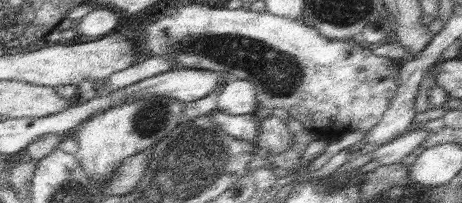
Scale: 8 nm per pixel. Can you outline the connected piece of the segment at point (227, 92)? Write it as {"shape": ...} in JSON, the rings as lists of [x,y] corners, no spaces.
{"shape":[[[233,77],[232,81],[223,87],[217,104],[217,111],[230,115],[254,113],[255,104],[259,104],[256,97],[256,86],[251,82]]]}

